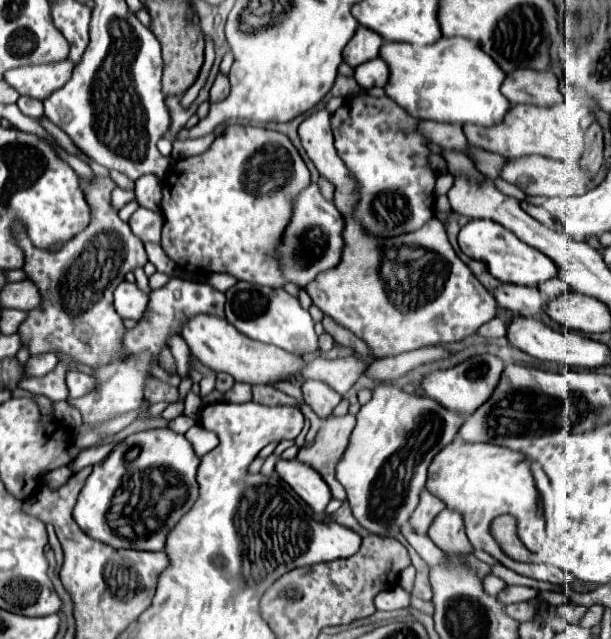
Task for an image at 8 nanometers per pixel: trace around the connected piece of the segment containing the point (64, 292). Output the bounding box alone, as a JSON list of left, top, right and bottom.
[18,176,148,368]

